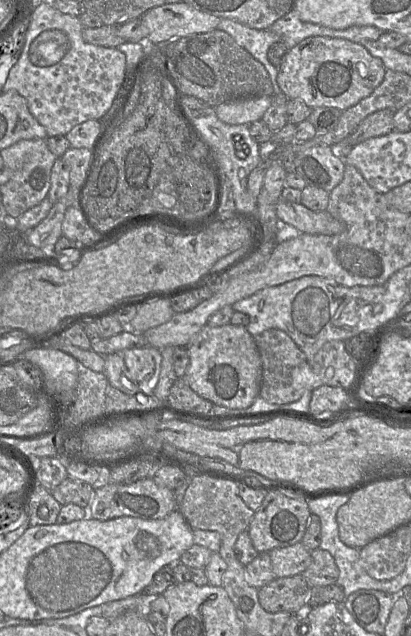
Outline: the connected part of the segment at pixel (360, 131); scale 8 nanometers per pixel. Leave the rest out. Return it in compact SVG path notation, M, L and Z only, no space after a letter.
M391 109L376 111L364 118L355 131L346 138L346 145L355 146L369 138L386 135L394 129L394 112Z

